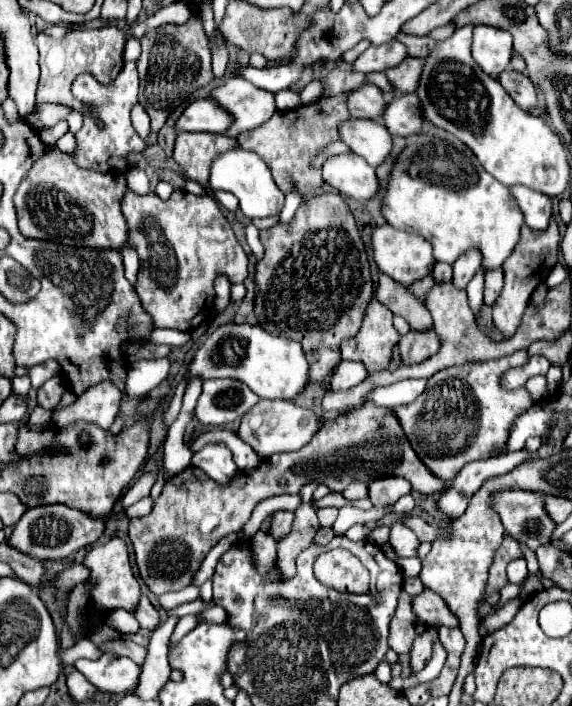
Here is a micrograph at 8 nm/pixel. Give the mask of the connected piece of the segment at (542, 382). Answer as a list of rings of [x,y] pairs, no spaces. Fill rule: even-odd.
[[[542,375],[540,377],[530,377],[526,381],[526,389],[528,389],[528,393],[530,393],[534,403],[540,403],[540,399],[546,397],[546,385],[548,385],[548,381]]]

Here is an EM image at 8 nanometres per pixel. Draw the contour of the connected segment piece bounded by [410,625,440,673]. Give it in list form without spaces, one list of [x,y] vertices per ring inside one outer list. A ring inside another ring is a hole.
[[[428,625],[428,629],[424,633],[420,633],[414,639],[412,645],[412,673],[418,673],[420,669],[424,669],[428,665],[428,661],[432,659],[432,645],[438,639],[438,625]]]

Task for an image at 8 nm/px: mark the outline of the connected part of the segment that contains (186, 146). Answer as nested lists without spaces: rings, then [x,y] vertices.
[[[178,133],[172,159],[188,179],[204,185],[210,177],[212,159],[236,145],[236,139],[218,133]]]

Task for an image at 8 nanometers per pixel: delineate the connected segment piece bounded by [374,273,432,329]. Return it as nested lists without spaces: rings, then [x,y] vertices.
[[[378,273],[378,285],[374,291],[374,297],[386,305],[394,315],[402,315],[412,329],[430,329],[432,317],[428,309],[412,295],[406,287],[400,287],[394,279],[388,279],[388,275]]]

